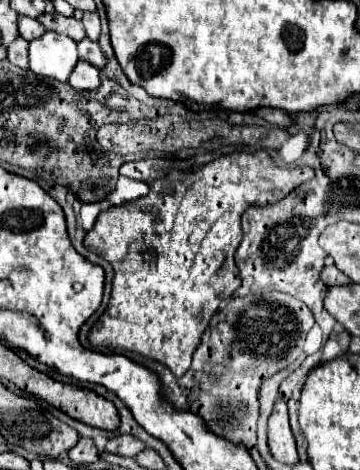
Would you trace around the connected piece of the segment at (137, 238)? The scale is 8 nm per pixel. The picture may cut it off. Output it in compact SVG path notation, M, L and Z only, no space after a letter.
M257 150L253 154L247 154L247 152L231 152L231 154L225 154L197 170L189 170L189 172L183 172L183 170L177 170L177 168L171 168L167 172L167 178L159 178L151 184L151 190L147 196L143 198L137 198L137 200L131 200L131 202L125 202L121 206L111 206L103 212L99 212L97 216L97 222L95 226L87 232L85 236L85 248L103 256L105 260L109 260L115 268L115 278L113 278L113 292L111 292L111 300L109 300L109 306L105 310L105 314L101 316L101 324L95 324L93 330L89 332L89 340L93 346L107 346L107 348L123 348L123 350L131 350L131 352L137 352L137 354L143 354L143 356L149 356L149 358L155 358L159 362L163 362L165 366L171 368L171 372L175 376L183 376L189 366L191 366L191 358L193 358L193 352L197 350L199 342L201 342L201 334L205 332L205 328L209 326L213 314L219 310L219 304L229 298L233 294L233 290L239 288L239 270L235 270L235 260L233 260L233 254L241 242L241 216L247 208L251 206L265 206L265 204L273 204L273 202L279 202L281 198L285 198L291 190L295 190L299 184L303 182L309 182L311 178L315 176L315 170L309 168L309 166L301 166L301 168L279 168L275 166L273 158L269 156L267 150Z

